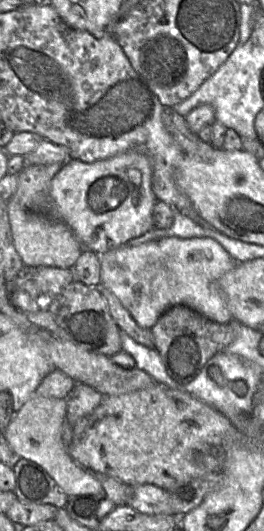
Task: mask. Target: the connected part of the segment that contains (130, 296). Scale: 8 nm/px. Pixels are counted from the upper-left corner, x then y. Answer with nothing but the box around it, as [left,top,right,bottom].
[100,237,237,329]

